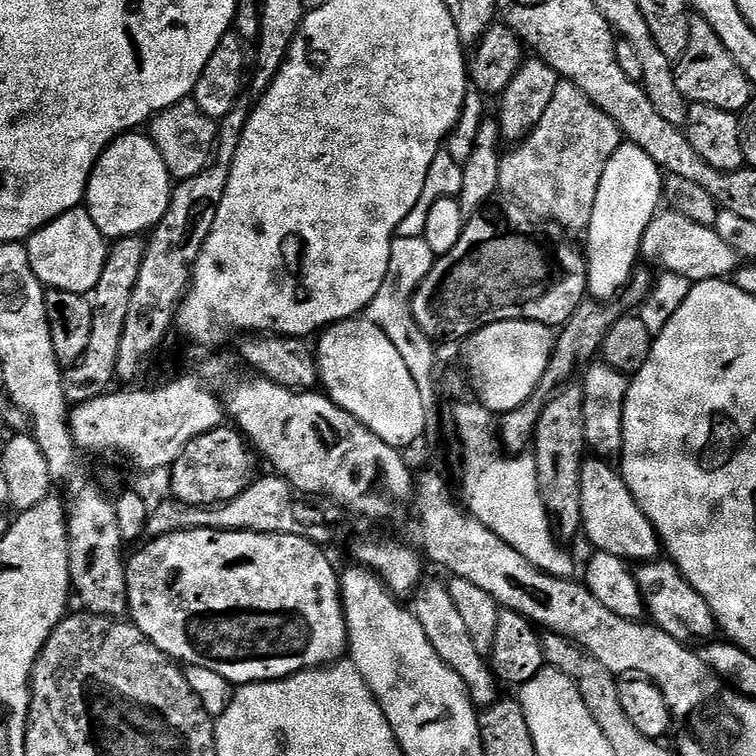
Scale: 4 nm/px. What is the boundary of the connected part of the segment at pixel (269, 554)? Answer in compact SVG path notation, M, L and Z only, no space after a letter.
M209 528L186 530L185 532L168 532L164 536L157 536L147 541L145 548L129 555L126 560L128 573L126 586L128 587L128 612L131 623L138 630L142 630L144 637L158 650L162 650L181 665L205 667L222 678L228 680L232 686L246 684L261 684L267 680L285 680L295 672L304 672L308 668L323 668L331 666L345 655L348 646L348 622L344 616L344 602L341 599L340 576L338 568L328 561L323 547L306 538L297 536L283 536L282 534L262 534L261 532L219 532Z

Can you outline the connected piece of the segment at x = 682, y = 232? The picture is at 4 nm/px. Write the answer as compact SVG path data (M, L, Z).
M675 210L661 211L652 219L640 239L639 255L643 259L645 256L649 265L660 263L664 272L682 274L682 278L693 282L723 280L738 267L738 253L716 233L715 227L694 222Z

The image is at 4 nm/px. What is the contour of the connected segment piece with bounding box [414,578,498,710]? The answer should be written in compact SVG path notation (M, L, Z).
M425 579L415 591L416 604L414 611L420 625L426 630L426 636L430 638L436 653L442 657L462 678L466 686L468 696L477 709L483 710L490 707L498 698L498 681L495 674L492 673L489 661L485 653L474 646L474 638L470 638L470 630L466 630L466 621L462 618L462 610L454 604L452 589L447 583L443 584L440 580Z

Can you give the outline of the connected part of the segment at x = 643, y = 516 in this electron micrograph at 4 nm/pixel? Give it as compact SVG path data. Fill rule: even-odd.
M604 458L585 459L582 466L583 535L595 551L614 554L629 562L647 562L657 559L662 552L662 539L648 515L640 508L640 501L632 497L623 475L611 468Z

